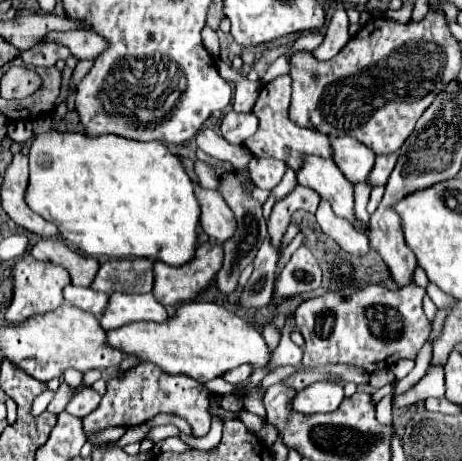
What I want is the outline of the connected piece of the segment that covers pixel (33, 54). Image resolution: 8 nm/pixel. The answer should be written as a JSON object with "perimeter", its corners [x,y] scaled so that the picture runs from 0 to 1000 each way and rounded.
{"perimeter":[[[84,93],[45,115],[58,115],[58,141],[80,141],[80,145],[110,145],[128,128],[149,124],[149,106],[123,93]]]}

